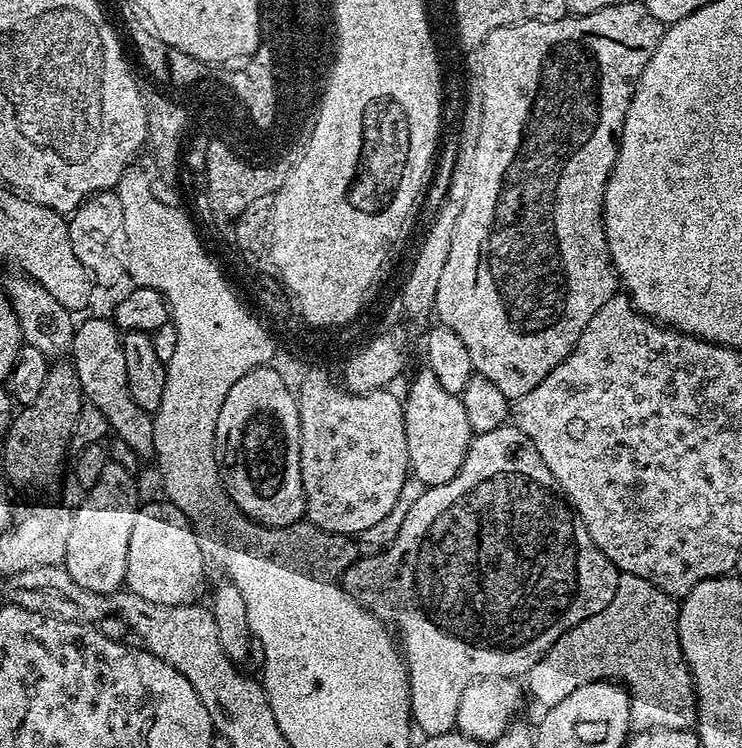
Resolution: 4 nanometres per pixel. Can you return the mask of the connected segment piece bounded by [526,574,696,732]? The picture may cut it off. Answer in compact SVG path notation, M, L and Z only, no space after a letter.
M634 574L621 575L610 606L566 630L566 634L562 634L562 638L558 638L558 642L554 642L538 662L534 662L526 677L527 695L531 699L533 696L541 704L541 709L547 710L558 706L558 702L578 690L578 686L599 680L615 680L628 689L633 699L632 727L636 732L695 729L696 686L678 642L679 613L677 601L658 590L658 586L646 582L646 578L638 578Z

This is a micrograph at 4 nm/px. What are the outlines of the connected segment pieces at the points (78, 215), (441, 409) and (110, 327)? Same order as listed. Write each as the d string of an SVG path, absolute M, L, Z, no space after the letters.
M114 190L96 192L84 200L69 217L68 233L78 262L99 287L112 286L125 279L129 268L129 238L125 230L122 200Z
M426 366L412 380L408 388L408 397L403 397L404 425L406 426L406 450L408 451L408 466L411 475L420 480L425 486L433 488L442 486L458 474L462 462L468 453L468 446L474 435L470 421L466 419L466 406L457 393L442 388L442 382L434 378L434 374Z
M92 316L89 320L80 320L76 325L74 342L70 353L71 363L76 365L78 382L81 390L84 391L84 399L89 404L98 407L106 416L111 435L117 436L129 452L135 452L141 458L151 457L154 453L154 422L153 413L142 410L134 398L130 398L130 382L126 374L126 354L122 350L122 332L117 328L111 319L104 316Z

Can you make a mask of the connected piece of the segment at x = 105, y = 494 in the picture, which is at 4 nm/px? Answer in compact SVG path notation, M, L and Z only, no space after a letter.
M109 462L102 466L98 482L83 493L84 501L75 505L72 513L74 526L66 545L66 558L62 567L86 590L101 594L119 592L125 587L126 550L130 550L130 530L134 530L137 477L126 466Z

